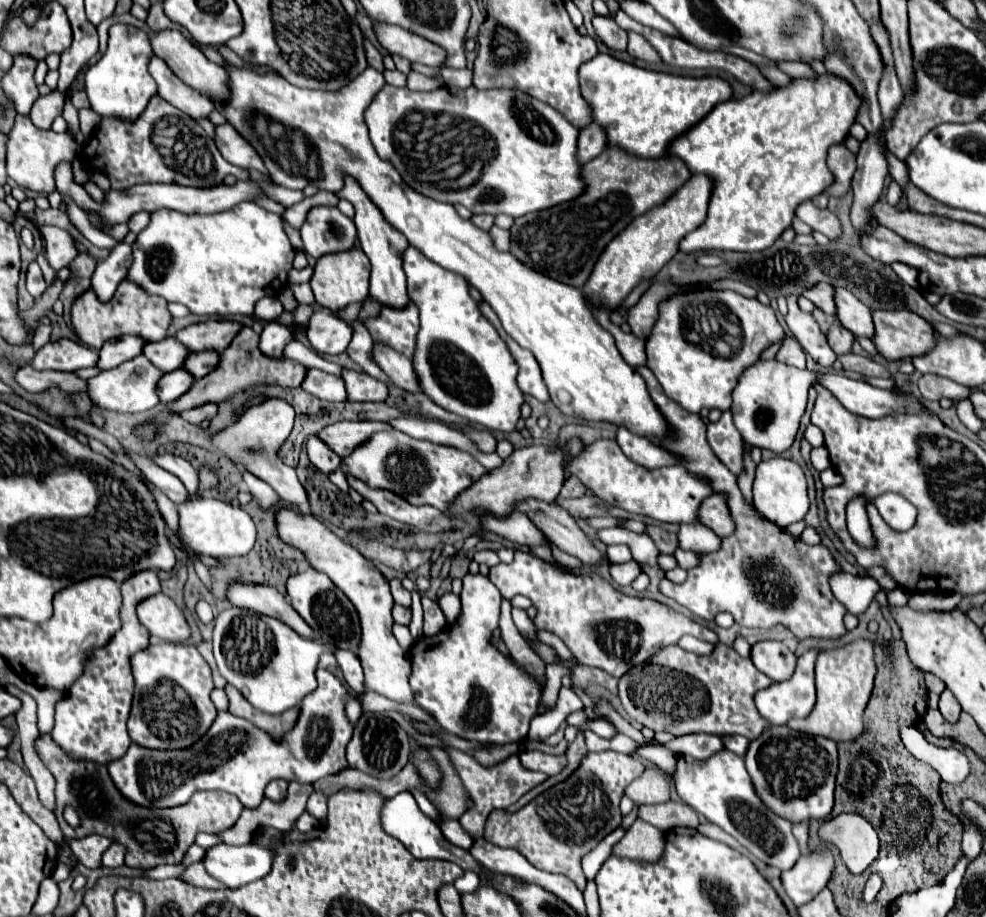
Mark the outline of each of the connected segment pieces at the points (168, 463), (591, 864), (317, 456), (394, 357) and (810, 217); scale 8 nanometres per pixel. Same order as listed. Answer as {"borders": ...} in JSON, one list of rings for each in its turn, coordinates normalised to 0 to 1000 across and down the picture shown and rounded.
{"borders":[[[[156,495],[154,502],[162,510],[166,510],[166,513],[174,515],[176,519],[181,519],[185,523],[185,528],[189,530],[191,537],[197,539],[201,534],[201,517],[195,510],[195,506],[189,504],[185,497],[176,497],[176,495]]],[[[629,901],[629,903],[625,903],[623,907],[619,907],[604,925],[600,925],[592,936],[590,936],[590,947],[592,947],[592,953],[594,953],[594,957],[596,957],[596,962],[600,962],[602,960],[602,955],[604,955],[604,951],[609,949],[609,944],[615,940],[615,936],[621,931],[621,923],[625,920],[625,918],[629,918],[629,914],[633,912],[633,903]]],[[[314,475],[310,482],[310,491],[312,491],[312,499],[314,504],[329,515],[331,519],[339,513],[343,513],[345,508],[345,497],[341,497],[335,489],[331,489],[331,484],[327,484],[327,480],[323,480],[323,475]]],[[[379,373],[377,377],[377,393],[389,403],[389,408],[408,425],[416,427],[416,430],[424,430],[424,412],[422,406],[418,401],[418,395],[406,386],[400,384],[400,379],[387,375],[387,373]]],[[[813,220],[807,227],[807,236],[813,242],[817,242],[824,251],[834,253],[842,262],[850,262],[854,257],[854,244],[852,244],[850,236],[846,231],[842,231],[842,229],[828,227],[824,220]]]]}

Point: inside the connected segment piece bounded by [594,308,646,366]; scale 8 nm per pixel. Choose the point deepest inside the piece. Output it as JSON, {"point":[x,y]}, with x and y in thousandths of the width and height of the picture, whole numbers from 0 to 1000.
{"point":[641,381]}

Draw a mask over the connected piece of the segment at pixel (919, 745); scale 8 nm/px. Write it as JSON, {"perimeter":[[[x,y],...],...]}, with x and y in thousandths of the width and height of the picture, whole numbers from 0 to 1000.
{"perimeter":[[[914,792],[913,804],[917,814],[923,816],[923,820],[931,829],[937,829],[947,840],[951,840],[951,844],[955,846],[957,853],[972,855],[972,853],[980,851],[984,838],[982,838],[982,827],[974,818],[953,816],[953,814],[943,811],[927,792]]]}

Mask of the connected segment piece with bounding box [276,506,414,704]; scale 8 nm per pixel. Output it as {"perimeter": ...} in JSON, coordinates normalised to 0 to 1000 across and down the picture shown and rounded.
{"perimeter":[[[284,552],[280,556],[280,576],[282,585],[286,591],[294,593],[296,598],[302,598],[312,615],[329,624],[359,659],[365,683],[367,683],[367,698],[363,707],[363,718],[369,728],[369,757],[371,755],[383,755],[400,766],[406,768],[418,768],[420,759],[414,748],[414,737],[416,737],[416,715],[404,704],[400,691],[398,691],[398,648],[394,632],[385,626],[385,622],[371,611],[361,598],[357,598],[353,591],[343,587],[327,567],[323,567],[316,558],[302,558],[296,552]]]}

